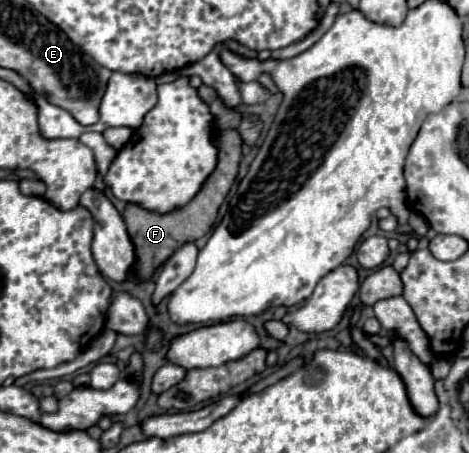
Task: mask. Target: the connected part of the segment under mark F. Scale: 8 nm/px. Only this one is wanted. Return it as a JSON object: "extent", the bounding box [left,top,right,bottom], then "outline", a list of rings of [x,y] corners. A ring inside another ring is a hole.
{"extent":[123,130,241,280],"outline":[[[225,130],[213,138],[213,144],[219,150],[217,168],[211,172],[211,176],[205,180],[205,184],[201,186],[201,190],[189,204],[185,204],[183,208],[177,208],[173,212],[167,212],[167,214],[145,210],[139,204],[127,204],[127,208],[123,210],[123,220],[127,224],[127,232],[139,254],[139,264],[135,264],[137,280],[149,278],[155,272],[155,268],[161,262],[165,262],[177,248],[205,236],[211,230],[211,226],[215,224],[217,210],[219,210],[221,202],[225,200],[231,184],[237,178],[239,160],[241,160],[241,136],[237,130]],[[231,148],[233,148],[233,156],[231,156]]]}

